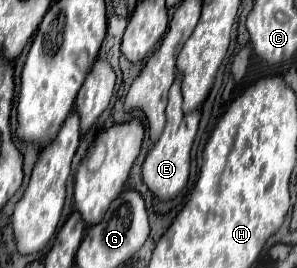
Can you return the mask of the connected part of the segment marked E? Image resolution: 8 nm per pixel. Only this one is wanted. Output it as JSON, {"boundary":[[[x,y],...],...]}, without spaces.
{"boundary":[[[177,74],[171,90],[169,90],[169,104],[167,104],[167,126],[161,138],[155,142],[151,152],[143,162],[143,182],[159,200],[173,200],[189,180],[189,156],[191,146],[197,134],[197,126],[201,120],[201,110],[193,110],[191,114],[181,114],[181,76]]]}

